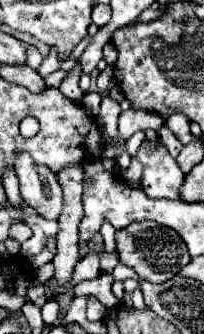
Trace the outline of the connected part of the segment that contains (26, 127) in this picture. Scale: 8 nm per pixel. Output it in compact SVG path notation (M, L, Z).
M28 116L20 123L19 130L21 135L25 138L30 138L38 132L38 121L32 117Z

